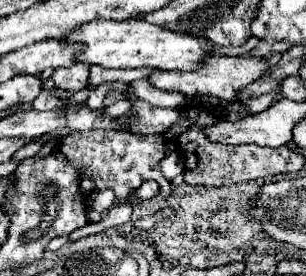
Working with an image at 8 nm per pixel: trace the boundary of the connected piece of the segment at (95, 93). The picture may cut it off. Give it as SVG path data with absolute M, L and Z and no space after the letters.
M117 81L113 83L103 83L98 86L90 86L90 92L88 94L86 103L89 105L89 107L91 107L91 109L102 109L104 107L103 100L110 90L125 93L125 91L127 91L129 88L129 85L130 84L119 83Z

